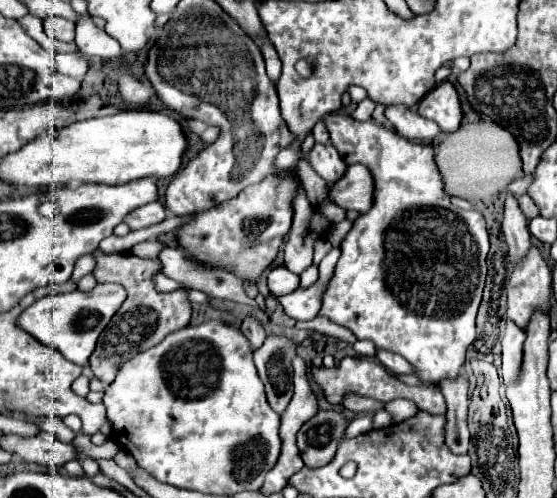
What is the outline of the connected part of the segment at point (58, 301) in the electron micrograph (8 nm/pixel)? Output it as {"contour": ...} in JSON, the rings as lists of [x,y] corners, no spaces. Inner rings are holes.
{"contour":[[[107,282],[97,284],[89,292],[73,290],[67,294],[53,294],[53,296],[41,298],[35,304],[31,304],[19,316],[17,324],[25,332],[39,338],[41,342],[57,348],[69,362],[79,364],[79,366],[87,366],[89,356],[95,350],[95,344],[97,344],[101,330],[109,324],[111,316],[121,308],[125,298],[127,298],[127,292],[121,284],[107,284]]]}

